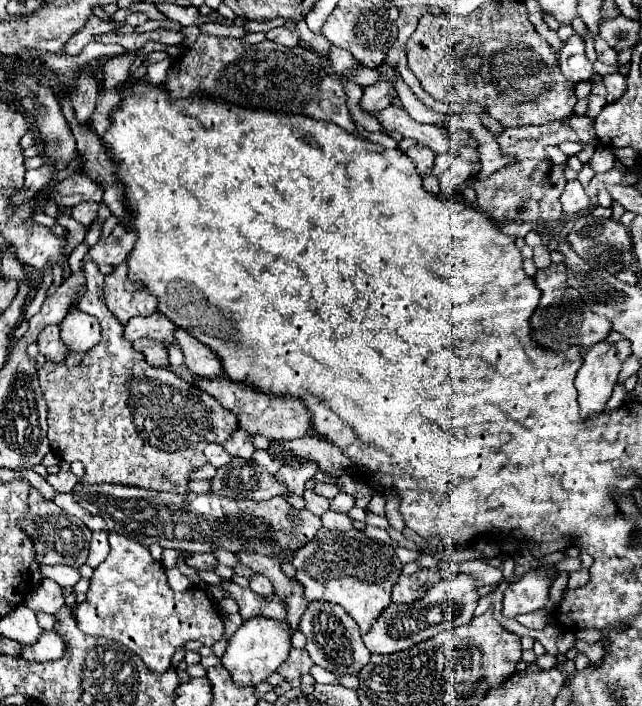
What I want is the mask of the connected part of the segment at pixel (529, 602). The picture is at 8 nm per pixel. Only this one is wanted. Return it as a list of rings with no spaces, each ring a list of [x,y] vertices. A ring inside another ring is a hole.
[[[544,564],[526,572],[518,582],[512,582],[504,592],[502,616],[516,618],[520,614],[544,608],[548,604],[548,588],[552,576],[556,576],[552,564]]]

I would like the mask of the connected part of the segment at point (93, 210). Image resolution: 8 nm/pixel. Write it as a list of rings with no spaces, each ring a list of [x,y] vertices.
[[[82,202],[82,204],[70,208],[70,216],[76,222],[82,222],[86,226],[92,224],[92,220],[96,218],[96,214],[98,214],[98,202]]]

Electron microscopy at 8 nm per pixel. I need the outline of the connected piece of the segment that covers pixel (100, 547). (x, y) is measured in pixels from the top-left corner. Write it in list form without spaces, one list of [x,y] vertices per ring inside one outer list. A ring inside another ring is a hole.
[[[96,532],[92,534],[92,542],[90,542],[90,554],[88,554],[88,566],[96,568],[106,556],[108,556],[108,532]]]

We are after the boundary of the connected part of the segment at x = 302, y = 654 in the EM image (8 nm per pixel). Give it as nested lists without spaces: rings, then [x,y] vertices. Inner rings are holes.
[[[294,648],[290,650],[290,656],[278,668],[277,672],[284,678],[292,680],[299,679],[302,674],[308,674],[312,666],[312,658],[304,648]]]

